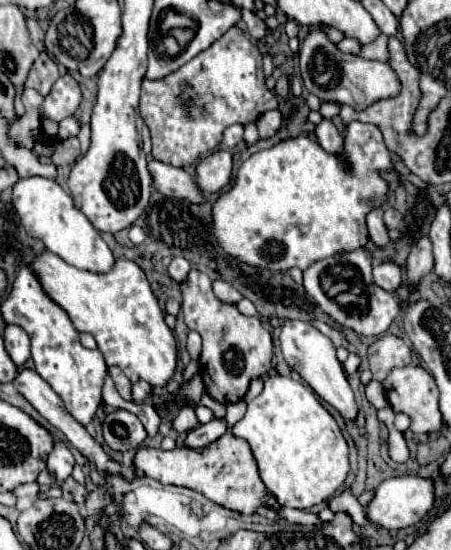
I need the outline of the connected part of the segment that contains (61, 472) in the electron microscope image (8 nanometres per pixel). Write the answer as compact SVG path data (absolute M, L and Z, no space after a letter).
M56 442L48 460L46 460L46 468L38 474L36 482L38 484L62 484L74 468L74 456L70 452L70 448L64 442Z

